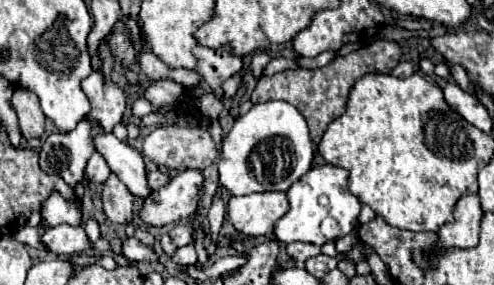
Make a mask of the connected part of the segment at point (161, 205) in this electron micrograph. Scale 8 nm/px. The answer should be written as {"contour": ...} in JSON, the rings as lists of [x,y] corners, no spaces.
{"contour":[[[183,170],[167,186],[151,194],[141,208],[141,218],[151,226],[165,226],[193,214],[201,200],[205,176],[201,170]]]}

